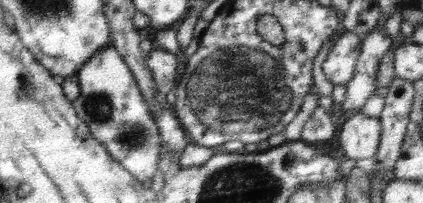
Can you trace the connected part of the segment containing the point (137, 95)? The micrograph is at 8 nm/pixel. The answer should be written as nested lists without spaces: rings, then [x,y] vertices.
[[[112,45],[84,63],[77,74],[80,95],[72,105],[78,117],[88,126],[92,137],[138,182],[152,179],[158,170],[156,163],[162,143],[161,133],[154,118],[150,116],[146,100],[124,59]]]

